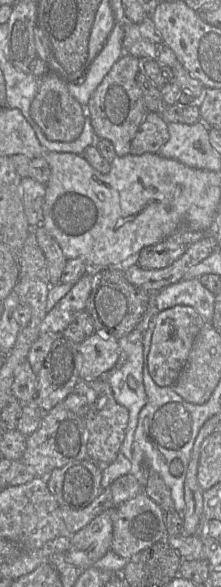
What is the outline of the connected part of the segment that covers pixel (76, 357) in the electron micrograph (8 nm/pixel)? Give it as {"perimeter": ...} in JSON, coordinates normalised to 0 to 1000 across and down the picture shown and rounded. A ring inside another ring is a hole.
{"perimeter":[[[262,571],[240,583],[195,625],[167,639],[149,687],[186,702],[226,700],[285,685],[321,670],[353,647],[371,624],[357,588]]]}

